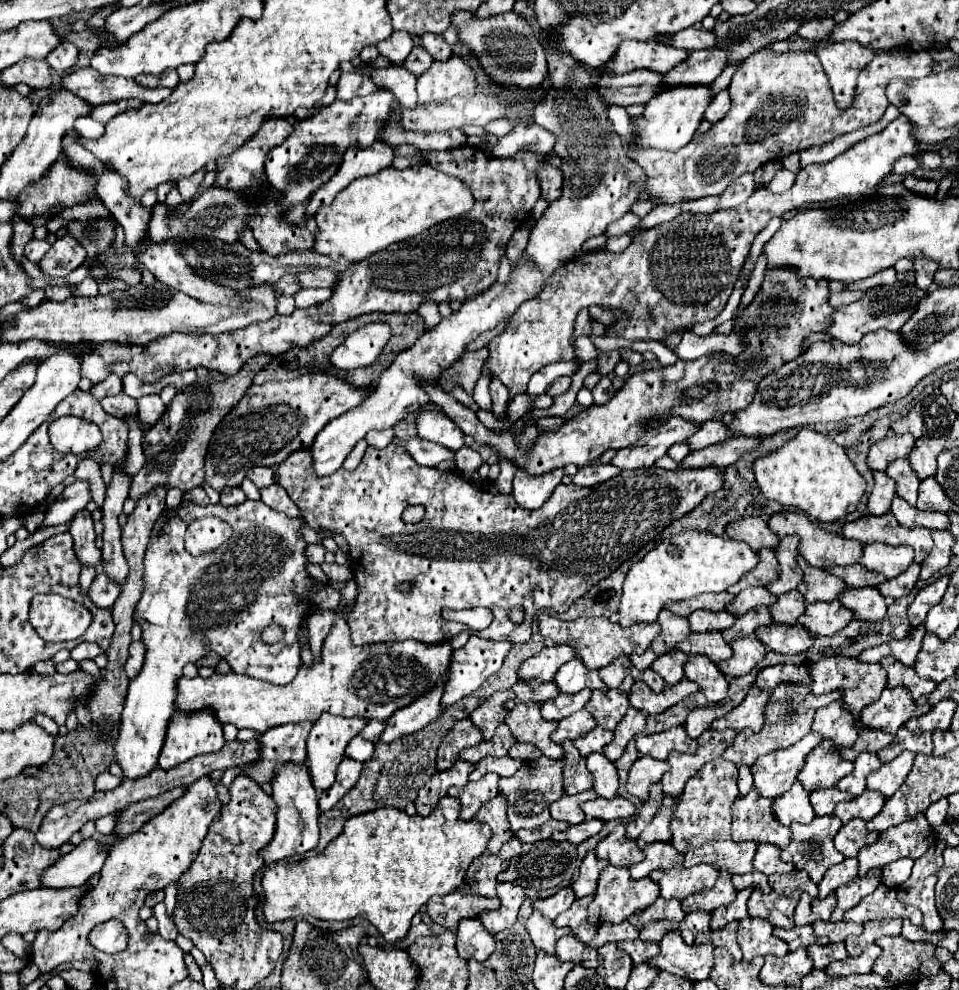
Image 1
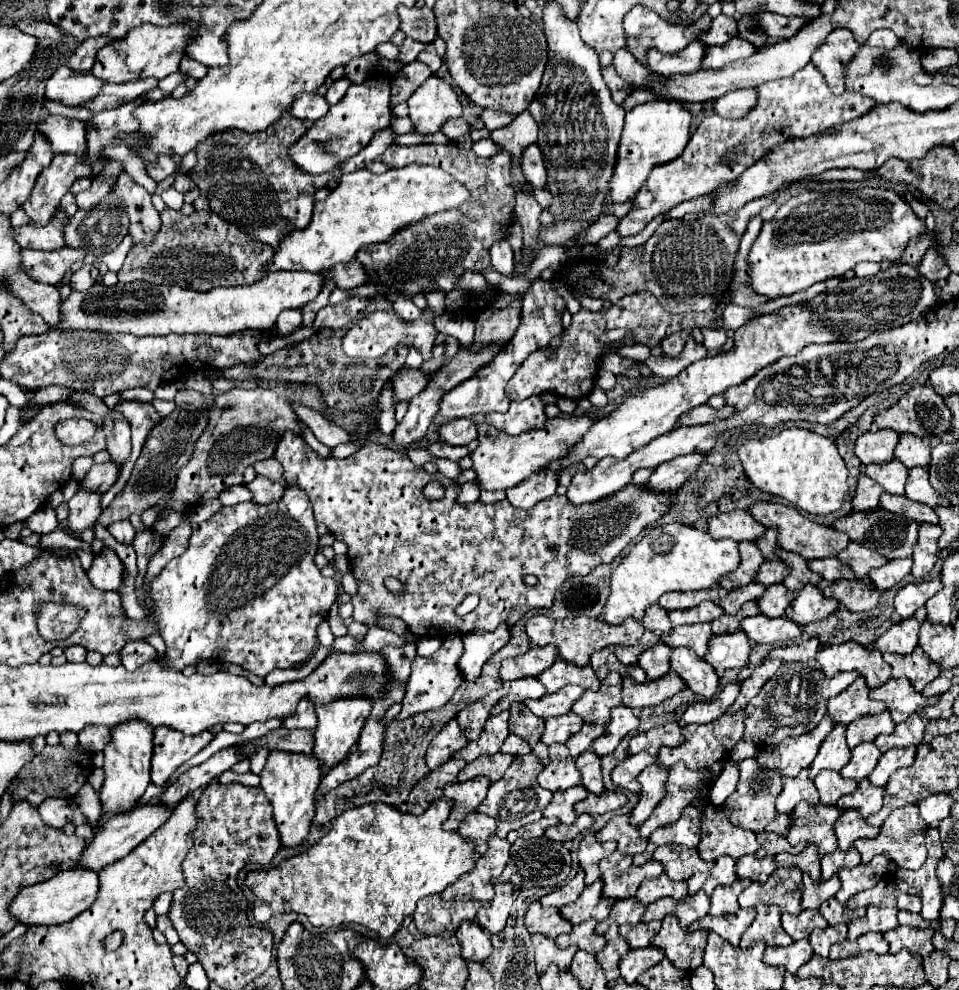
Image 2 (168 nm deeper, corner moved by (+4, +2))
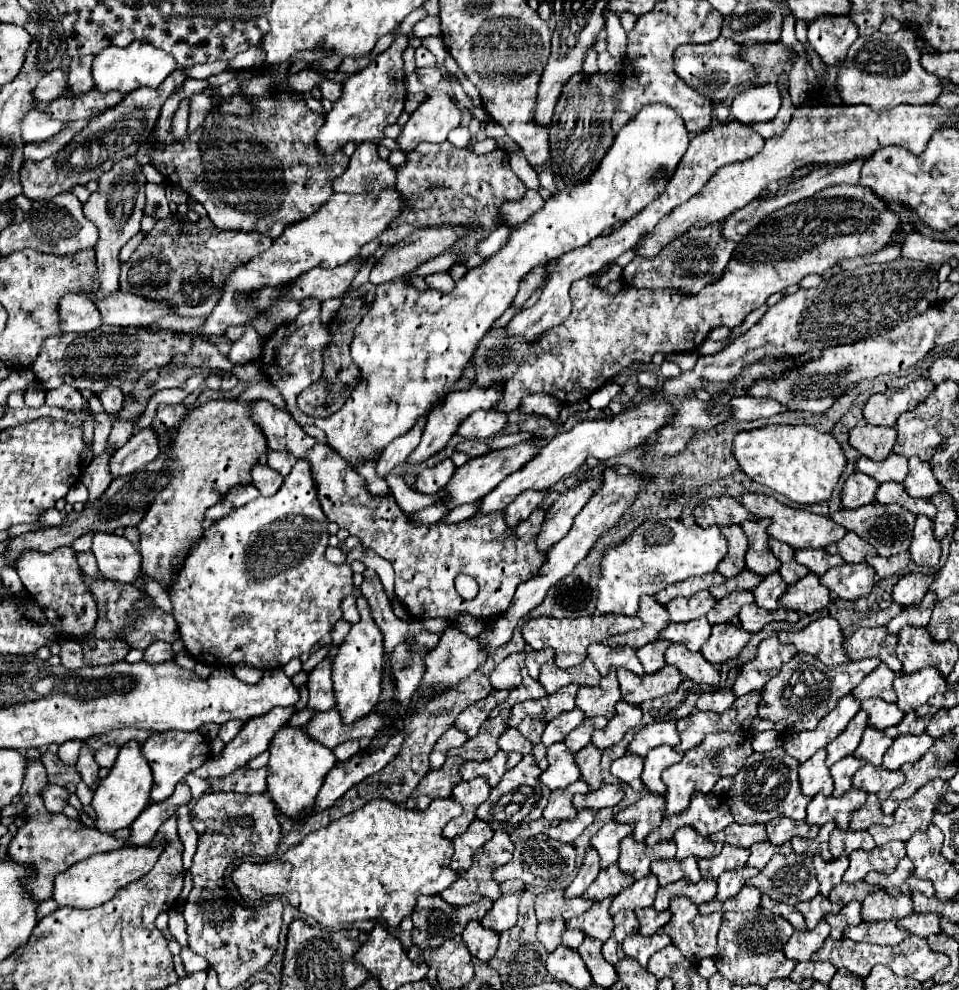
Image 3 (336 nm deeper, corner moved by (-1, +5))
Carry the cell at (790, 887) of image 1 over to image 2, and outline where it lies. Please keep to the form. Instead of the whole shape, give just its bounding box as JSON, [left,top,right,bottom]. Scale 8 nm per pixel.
[776,844,820,880]

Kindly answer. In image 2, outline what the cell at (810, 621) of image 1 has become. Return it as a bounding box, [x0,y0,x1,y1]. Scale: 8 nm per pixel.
[786,584,838,626]

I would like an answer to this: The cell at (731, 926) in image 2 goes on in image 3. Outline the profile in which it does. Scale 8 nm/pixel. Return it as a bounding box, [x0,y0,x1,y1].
[699,887,761,913]

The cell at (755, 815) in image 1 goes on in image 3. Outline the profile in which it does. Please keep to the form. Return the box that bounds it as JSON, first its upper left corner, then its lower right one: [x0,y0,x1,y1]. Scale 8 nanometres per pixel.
[725,747,811,825]

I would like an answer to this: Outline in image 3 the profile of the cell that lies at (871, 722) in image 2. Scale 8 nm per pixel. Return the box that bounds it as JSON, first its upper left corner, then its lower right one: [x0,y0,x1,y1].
[861,699,903,731]

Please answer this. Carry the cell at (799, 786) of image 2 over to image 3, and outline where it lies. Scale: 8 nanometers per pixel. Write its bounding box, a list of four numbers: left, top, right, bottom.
[799,749,833,797]

